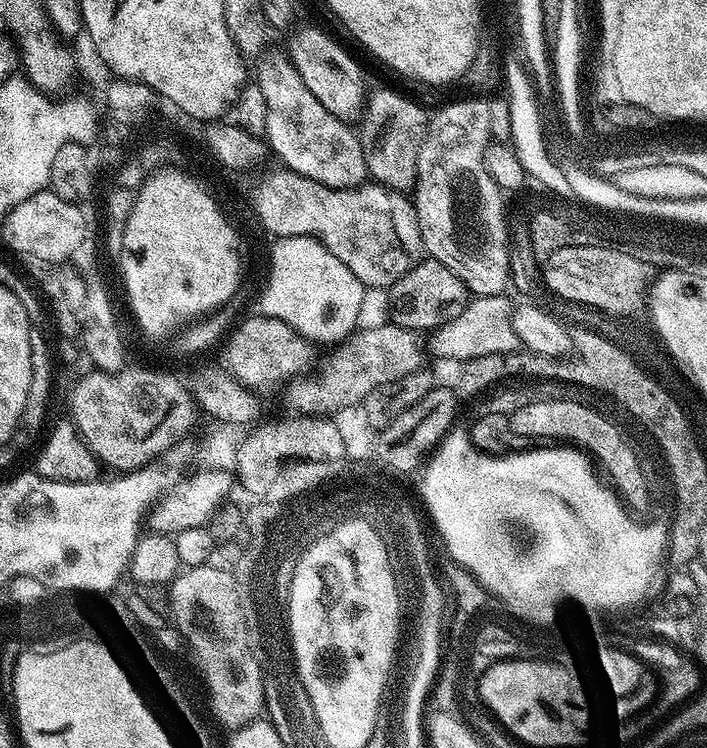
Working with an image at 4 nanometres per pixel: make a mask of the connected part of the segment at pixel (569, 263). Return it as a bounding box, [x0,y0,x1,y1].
[542,246,654,318]

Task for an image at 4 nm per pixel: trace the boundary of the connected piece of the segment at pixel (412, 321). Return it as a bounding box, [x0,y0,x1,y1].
[386,258,470,334]

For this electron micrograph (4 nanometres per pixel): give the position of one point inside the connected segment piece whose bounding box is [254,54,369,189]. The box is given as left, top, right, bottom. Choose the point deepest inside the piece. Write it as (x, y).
(309, 140)

